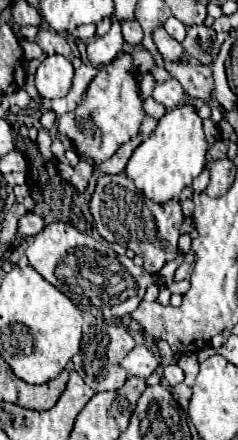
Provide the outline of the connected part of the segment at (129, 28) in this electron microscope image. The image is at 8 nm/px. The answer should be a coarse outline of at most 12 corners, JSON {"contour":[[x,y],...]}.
{"contour":[[138,19],[120,21],[126,43],[142,43]]}

